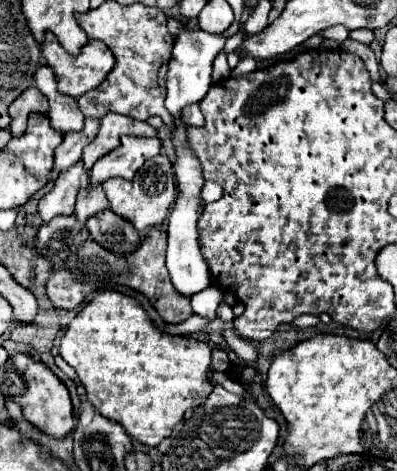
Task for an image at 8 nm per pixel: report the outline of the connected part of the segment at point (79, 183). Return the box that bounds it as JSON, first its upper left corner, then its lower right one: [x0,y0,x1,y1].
[38,162,88,222]

